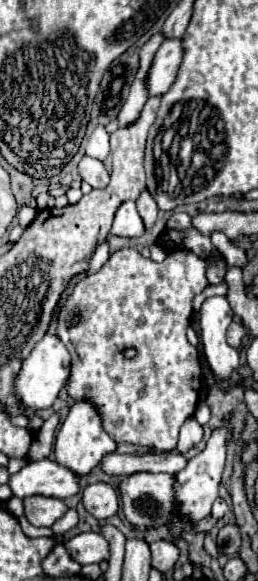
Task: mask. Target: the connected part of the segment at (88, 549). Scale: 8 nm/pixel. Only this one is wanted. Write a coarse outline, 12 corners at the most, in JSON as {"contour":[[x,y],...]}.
{"contour":[[78,533],[66,547],[80,565],[110,559],[100,533]]}

